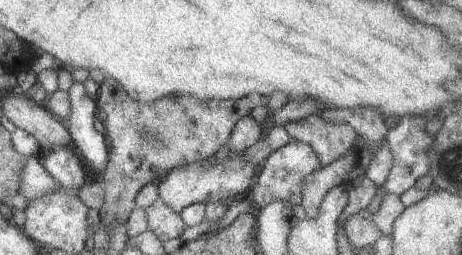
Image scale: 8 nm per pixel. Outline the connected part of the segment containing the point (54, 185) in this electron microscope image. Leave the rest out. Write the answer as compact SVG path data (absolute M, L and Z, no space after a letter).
M41 157L26 159L24 172L20 174L20 186L18 186L18 194L20 196L34 200L34 198L40 198L40 196L44 196L48 192L54 192L58 188L60 188L60 184L42 166Z

